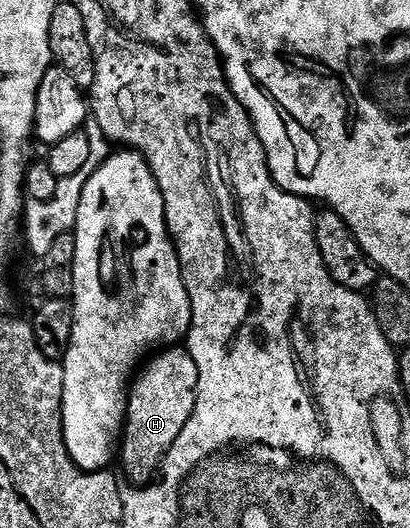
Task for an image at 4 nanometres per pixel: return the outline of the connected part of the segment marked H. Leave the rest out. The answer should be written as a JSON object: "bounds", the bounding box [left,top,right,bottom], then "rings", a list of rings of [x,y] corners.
{"bounds":[121,345,197,485],"rings":[[[175,345],[160,350],[155,357],[147,368],[144,366],[138,372],[137,378],[130,384],[127,397],[121,459],[123,455],[123,471],[135,485],[152,482],[169,449],[175,446],[177,437],[181,437],[185,425],[190,423],[197,397],[197,365],[186,349]]]}

